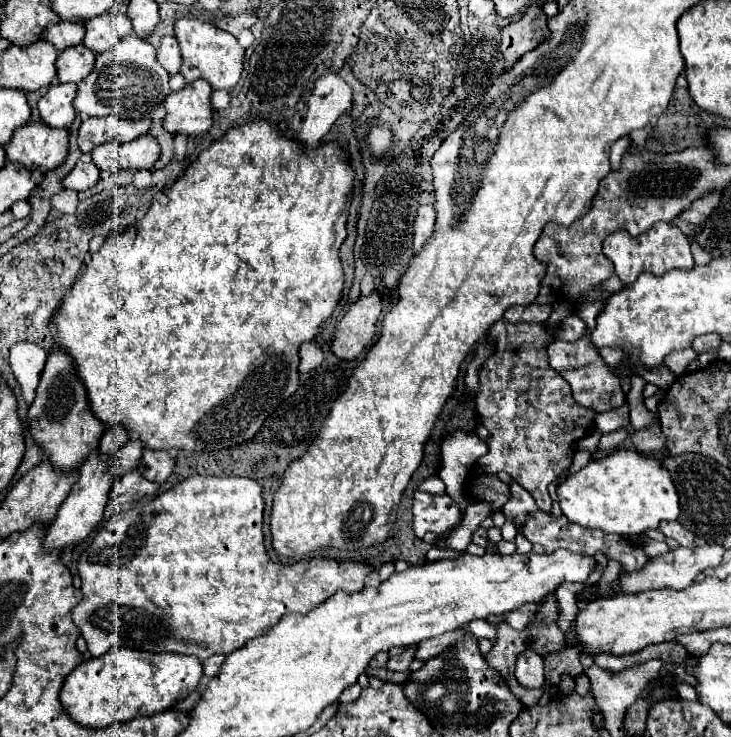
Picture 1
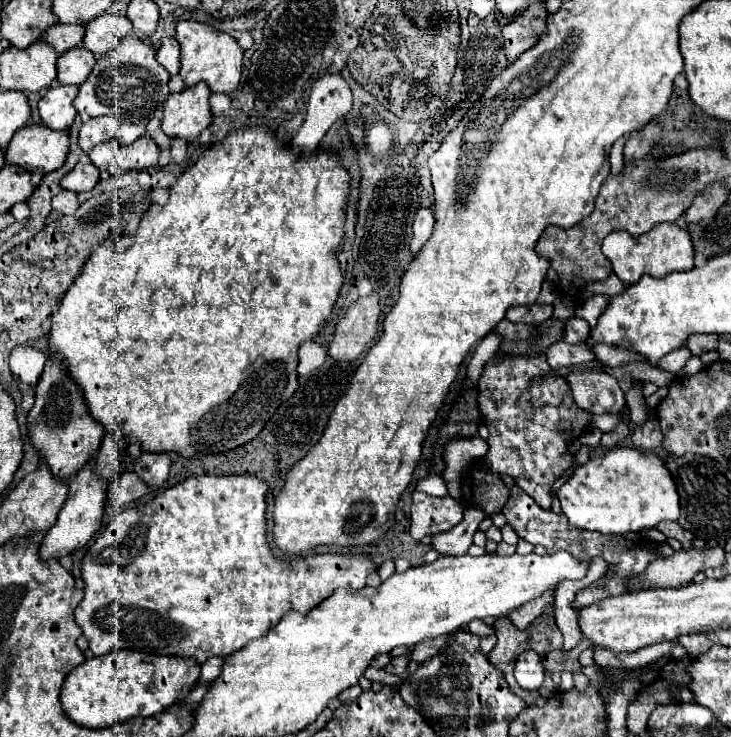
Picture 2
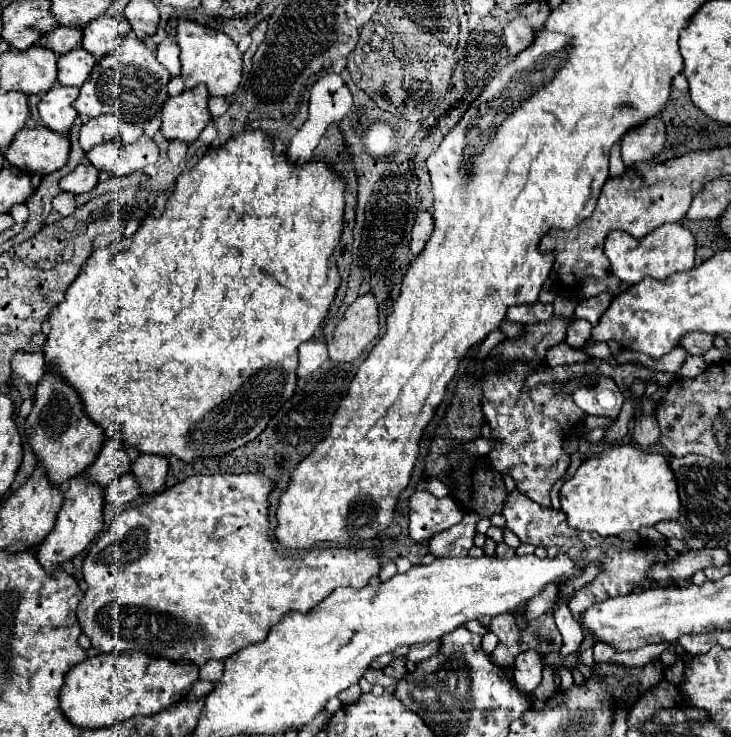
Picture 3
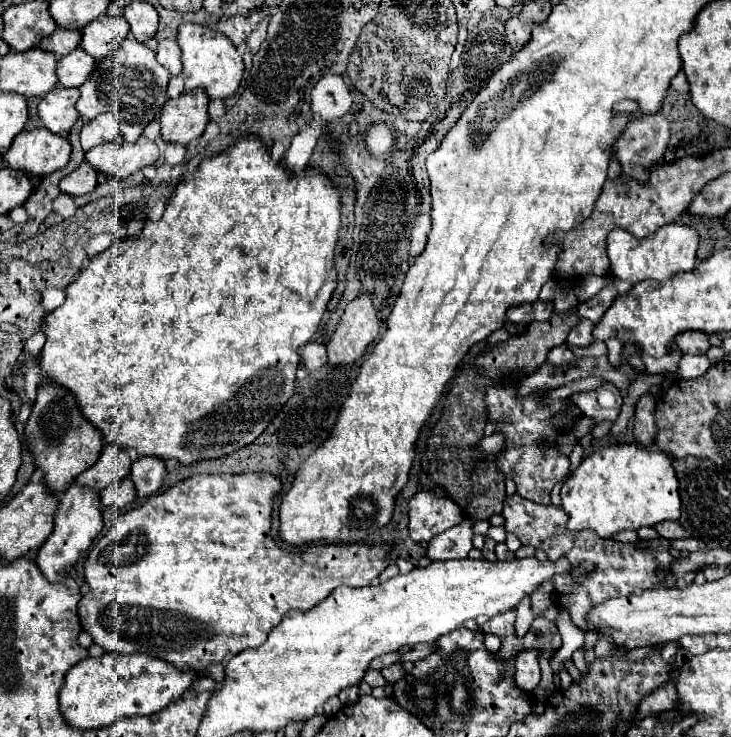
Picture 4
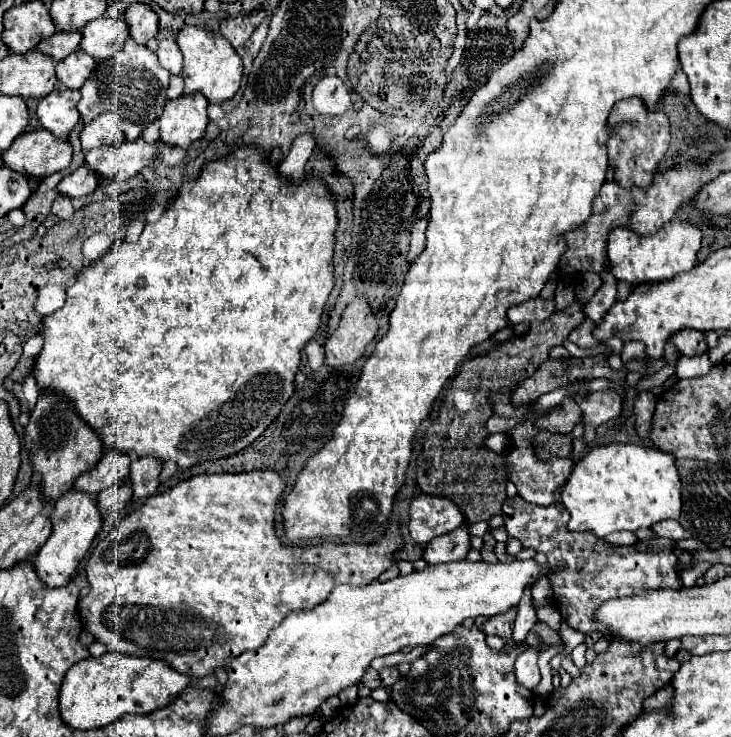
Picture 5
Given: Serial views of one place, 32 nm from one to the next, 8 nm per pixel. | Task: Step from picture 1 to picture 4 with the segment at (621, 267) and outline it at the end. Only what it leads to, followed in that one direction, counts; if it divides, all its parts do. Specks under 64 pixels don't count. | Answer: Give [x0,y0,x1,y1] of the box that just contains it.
[608,222,700,284]

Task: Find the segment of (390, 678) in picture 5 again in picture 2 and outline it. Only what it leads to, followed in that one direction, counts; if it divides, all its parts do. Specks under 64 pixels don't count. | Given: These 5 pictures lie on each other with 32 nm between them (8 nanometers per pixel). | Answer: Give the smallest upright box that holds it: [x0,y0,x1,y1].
[384,654,408,676]

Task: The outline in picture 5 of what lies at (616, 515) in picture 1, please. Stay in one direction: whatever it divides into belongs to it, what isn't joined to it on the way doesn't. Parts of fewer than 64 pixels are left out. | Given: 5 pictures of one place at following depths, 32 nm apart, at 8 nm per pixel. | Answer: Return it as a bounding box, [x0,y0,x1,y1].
[562,444,682,538]

